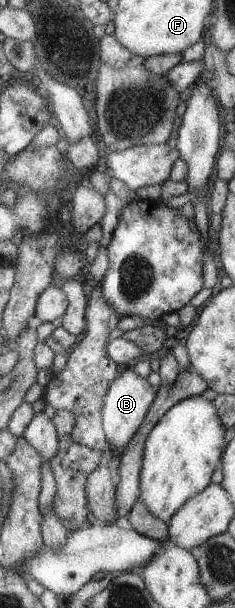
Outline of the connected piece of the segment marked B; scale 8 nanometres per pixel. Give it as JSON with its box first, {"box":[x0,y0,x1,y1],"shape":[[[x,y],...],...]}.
{"box":[102,365,158,453],"shape":[[[131,365],[111,382],[111,387],[105,394],[105,398],[103,398],[104,406],[102,411],[103,430],[107,436],[110,452],[120,453],[123,448],[127,448],[133,434],[143,424],[143,420],[151,404],[155,401],[157,393],[158,391],[149,384],[147,378],[141,378],[141,376],[135,374]]]}

